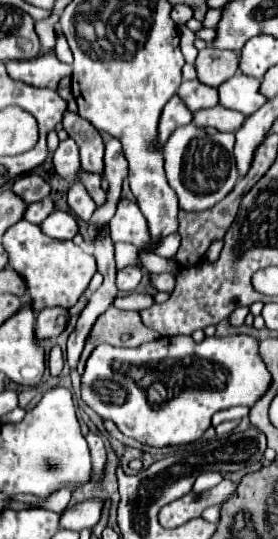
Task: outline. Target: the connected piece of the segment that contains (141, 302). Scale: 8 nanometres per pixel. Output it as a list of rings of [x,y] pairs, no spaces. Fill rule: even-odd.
[[[127,293],[127,295],[121,295],[113,301],[115,307],[119,309],[133,309],[133,311],[139,311],[139,309],[145,309],[153,303],[153,295],[147,295],[147,293]]]

